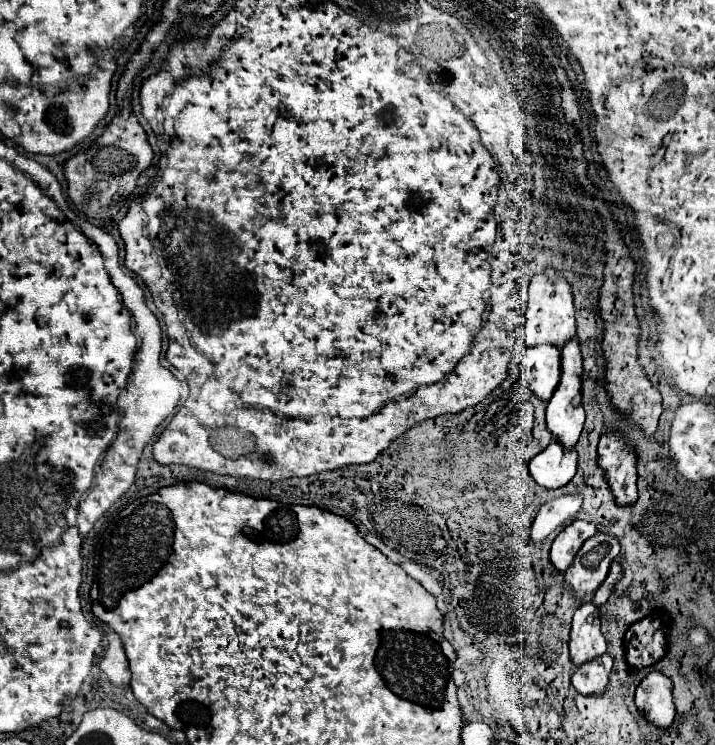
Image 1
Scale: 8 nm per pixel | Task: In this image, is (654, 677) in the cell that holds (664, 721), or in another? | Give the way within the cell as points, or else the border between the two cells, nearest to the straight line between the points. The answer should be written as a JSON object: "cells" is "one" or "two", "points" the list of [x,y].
{"cells":"one","points":[[654,699]]}

